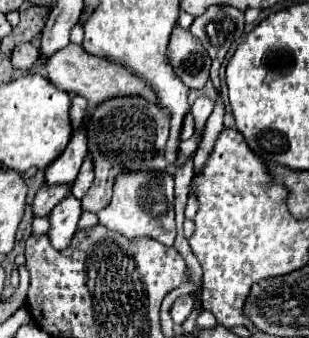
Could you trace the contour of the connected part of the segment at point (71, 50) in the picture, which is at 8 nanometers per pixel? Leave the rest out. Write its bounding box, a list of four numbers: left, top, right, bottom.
[46,43,156,107]

